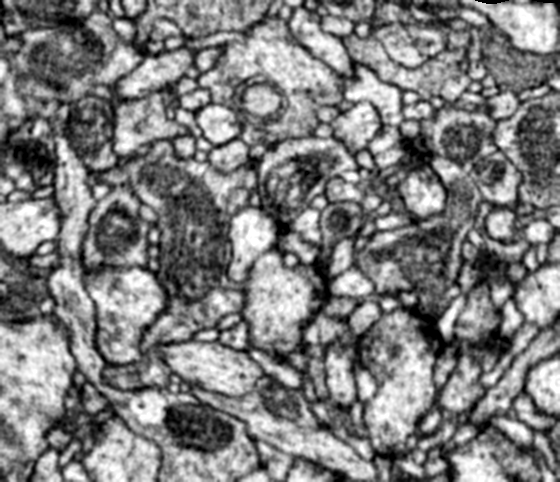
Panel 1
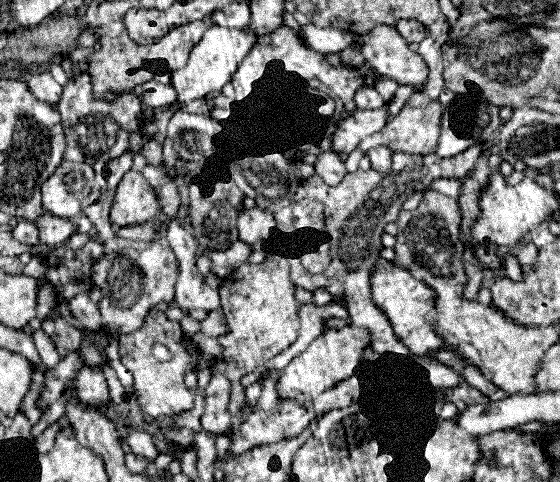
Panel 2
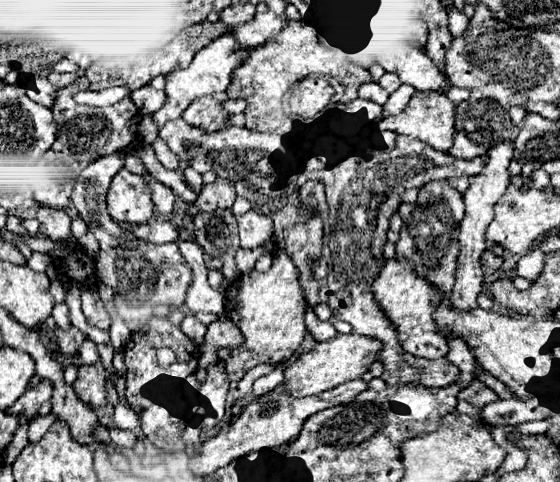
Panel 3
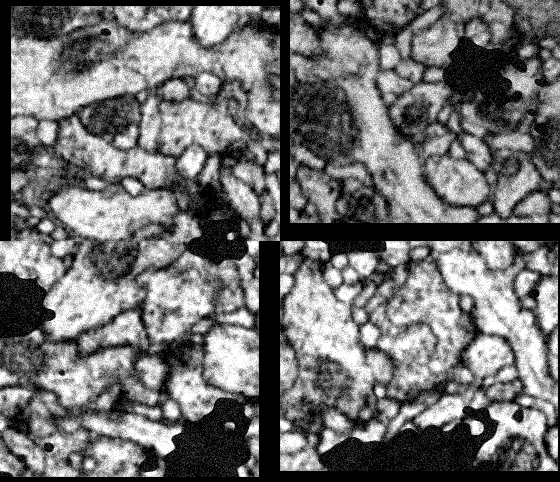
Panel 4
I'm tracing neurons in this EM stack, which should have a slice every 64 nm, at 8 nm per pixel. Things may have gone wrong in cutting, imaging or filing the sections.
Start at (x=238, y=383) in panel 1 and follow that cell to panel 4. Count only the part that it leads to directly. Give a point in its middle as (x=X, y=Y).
(x=237, y=359)

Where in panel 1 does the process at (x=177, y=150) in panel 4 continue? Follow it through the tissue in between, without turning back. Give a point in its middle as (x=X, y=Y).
(x=141, y=122)

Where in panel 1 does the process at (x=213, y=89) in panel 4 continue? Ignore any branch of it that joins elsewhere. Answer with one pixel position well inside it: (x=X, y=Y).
(x=200, y=97)

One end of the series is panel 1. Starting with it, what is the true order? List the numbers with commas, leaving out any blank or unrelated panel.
1, 3, 2, 4

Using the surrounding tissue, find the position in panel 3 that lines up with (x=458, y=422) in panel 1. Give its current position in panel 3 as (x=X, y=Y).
(x=99, y=417)

